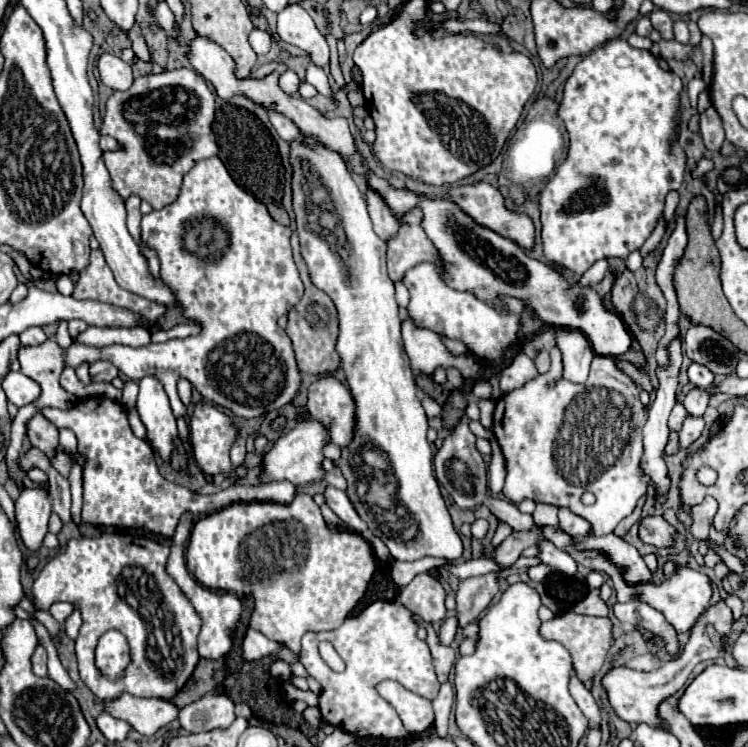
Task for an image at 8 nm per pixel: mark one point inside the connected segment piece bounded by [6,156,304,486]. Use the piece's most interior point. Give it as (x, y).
(231, 265)

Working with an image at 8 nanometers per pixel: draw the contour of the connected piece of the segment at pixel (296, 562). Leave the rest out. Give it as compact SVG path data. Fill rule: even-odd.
M298 494L290 504L274 504L274 502L240 502L240 504L230 504L226 506L224 510L220 512L214 512L214 514L208 514L200 520L196 520L194 528L192 528L192 534L190 534L188 546L186 548L186 566L194 578L208 586L208 588L222 588L222 590L228 590L232 594L238 594L238 598L254 598L254 612L252 612L252 618L250 618L250 628L262 632L266 638L270 640L276 640L276 642L282 642L286 646L290 646L290 650L294 650L296 654L300 652L300 640L306 632L322 632L322 630L334 630L338 628L348 612L358 604L358 600L362 598L362 594L366 592L366 586L374 574L374 558L372 558L372 548L370 544L358 536L358 534L350 534L350 532L338 532L334 530L334 526L328 526L322 512L320 512L320 506L314 502L312 496L308 494Z

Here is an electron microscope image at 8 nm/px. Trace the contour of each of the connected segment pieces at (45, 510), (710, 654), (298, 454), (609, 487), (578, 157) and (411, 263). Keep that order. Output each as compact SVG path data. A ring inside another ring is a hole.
M22 488L20 498L16 500L16 522L28 550L38 550L42 546L50 514L52 500L44 488Z
M724 600L712 604L712 606L696 620L696 624L694 624L694 628L692 628L692 632L690 632L690 640L688 640L688 644L682 648L682 652L680 652L678 658L672 658L672 660L664 662L664 664L662 664L658 670L654 670L654 672L638 672L638 670L630 670L630 668L612 668L612 670L604 676L602 684L604 684L606 692L608 692L608 700L610 700L612 708L614 708L614 712L616 712L622 720L626 720L626 722L630 722L630 724L642 724L642 722L644 722L644 724L650 724L650 726L654 726L654 728L670 730L668 722L658 716L658 706L660 706L664 700L668 700L670 696L674 696L674 694L686 684L686 680L688 680L692 668L694 668L698 662L702 662L702 660L714 660L714 658L720 658L720 656L722 656L722 650L720 650L718 646L712 646L712 642L708 640L708 634L704 634L704 628L706 628L708 622L714 622L714 626L718 626L718 628L730 628L730 626L732 626L732 610L724 604Z
M302 418L292 430L282 434L272 446L272 450L264 456L266 472L260 476L260 480L262 482L288 480L292 484L310 484L310 482L322 480L326 474L322 468L322 460L324 460L322 450L328 442L330 442L330 430L324 426L324 422L316 418L310 418L310 420Z
M558 348L550 350L552 368L546 374L536 376L526 386L504 394L496 402L494 410L494 436L506 458L506 482L502 494L520 504L530 498L534 502L552 504L558 508L570 508L574 514L586 518L592 524L592 534L610 534L622 518L632 514L638 500L646 494L646 478L640 472L642 460L642 426L646 424L648 410L638 398L636 384L616 366L610 356L594 356L590 376L586 384L574 384L562 378L562 354ZM592 492L596 496L594 506L582 504L582 494Z
M614 38L598 48L594 48L582 62L578 62L578 66L574 68L572 76L566 80L564 86L564 98L560 104L560 118L566 124L566 130L570 134L570 150L566 160L556 168L556 174L550 178L550 182L546 184L546 188L540 194L540 212L542 212L542 248L544 248L544 256L548 262L558 264L574 274L584 274L594 262L602 260L602 258L620 258L626 260L630 252L638 250L646 238L652 234L652 230L656 228L662 210L664 210L664 200L666 194L670 190L678 190L684 178L684 170L686 170L686 152L680 148L678 138L676 138L676 114L680 110L680 94L682 94L682 80L670 72L670 70L662 70L658 66L658 60L648 52L648 50L638 50L632 48L624 38Z
M414 208L398 220L400 230L394 238L386 240L388 246L388 274L394 282L400 282L406 270L414 268L420 262L440 262L436 246L428 240L426 232L420 226L422 210Z

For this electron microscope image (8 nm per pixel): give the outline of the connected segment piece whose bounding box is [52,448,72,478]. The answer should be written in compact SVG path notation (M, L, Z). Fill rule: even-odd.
M56 448L56 458L52 458L52 464L54 464L54 468L64 476L64 478L68 478L68 470L70 470L70 456L62 450L62 448Z

